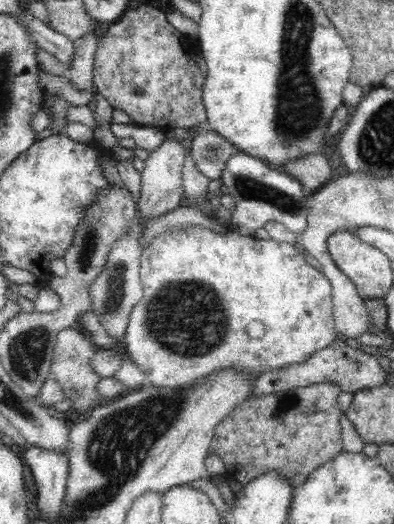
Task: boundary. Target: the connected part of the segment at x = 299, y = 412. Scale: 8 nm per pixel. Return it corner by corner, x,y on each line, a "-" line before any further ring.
327,382
247,397
215,427
210,450
224,462
226,476
243,485
276,470
297,487
309,473
343,452
337,402
341,392
339,385

